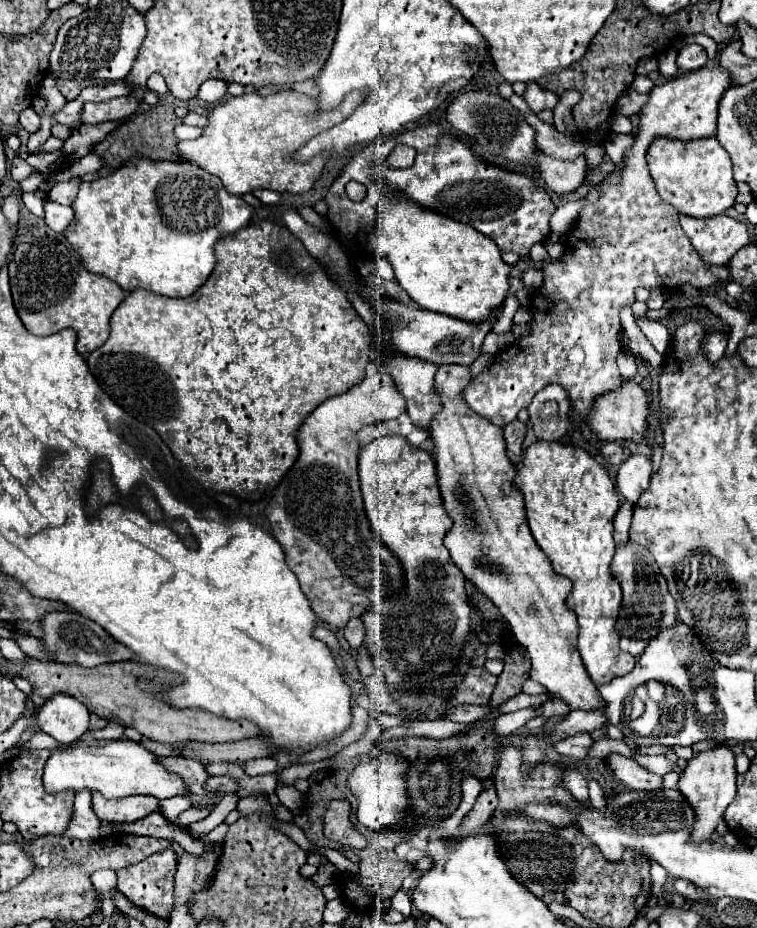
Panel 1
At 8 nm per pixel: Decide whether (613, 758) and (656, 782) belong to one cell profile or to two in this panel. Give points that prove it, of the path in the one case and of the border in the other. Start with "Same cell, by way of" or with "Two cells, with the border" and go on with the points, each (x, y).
Same cell, by way of (648, 786)

